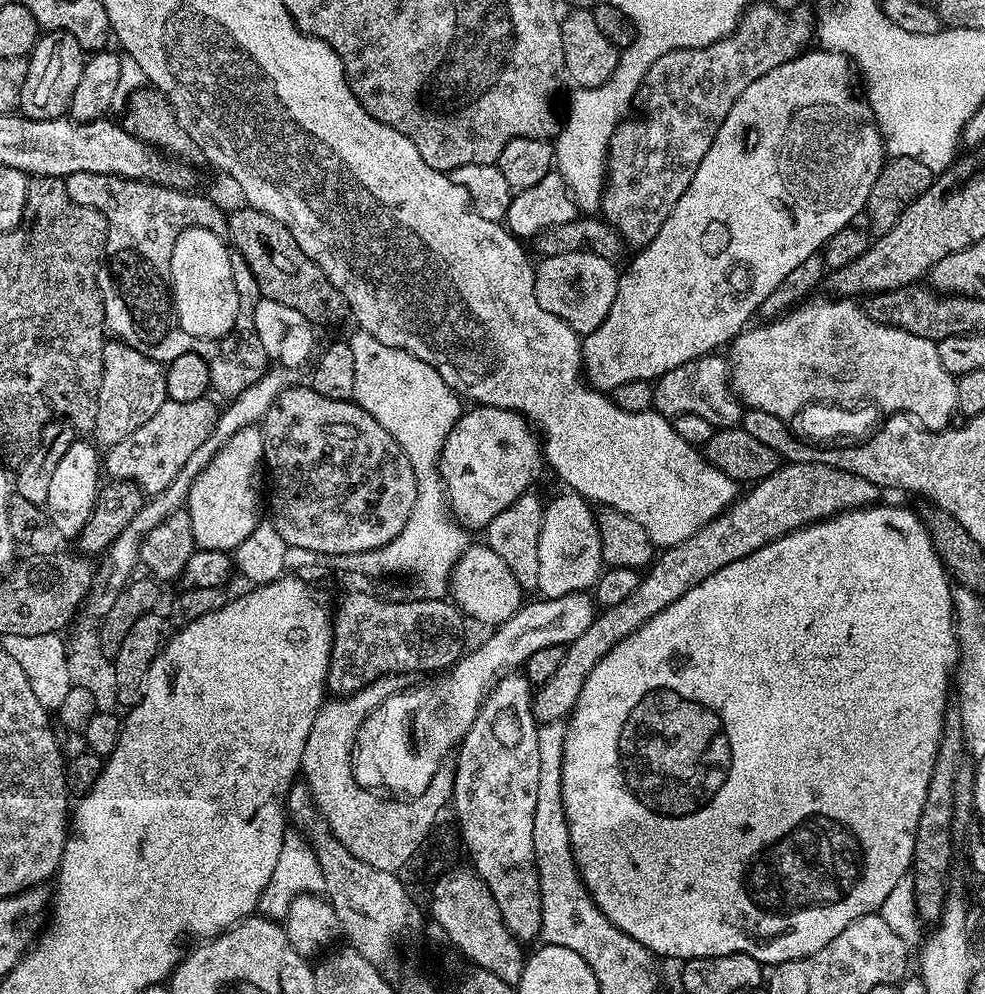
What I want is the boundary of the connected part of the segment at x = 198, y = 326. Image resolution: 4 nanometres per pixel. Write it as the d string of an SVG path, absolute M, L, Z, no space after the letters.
M190 227L186 236L182 234L172 262L182 324L186 330L201 334L205 341L217 341L225 337L237 327L242 314L239 292L234 282L231 251L221 238L217 231Z

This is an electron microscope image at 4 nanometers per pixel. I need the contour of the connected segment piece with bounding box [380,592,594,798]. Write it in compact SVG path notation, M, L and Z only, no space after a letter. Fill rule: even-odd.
M575 592L562 598L546 600L536 598L533 604L525 603L506 623L499 625L496 632L485 644L480 644L472 653L461 655L447 673L444 686L429 698L412 695L410 698L398 696L389 700L383 712L380 725L380 768L388 768L388 784L404 788L412 797L419 796L420 789L428 782L436 767L436 759L454 740L462 740L470 730L484 697L495 687L497 680L505 673L523 666L542 646L569 645L590 626L594 615L594 600L591 595ZM432 707L436 710L428 710ZM406 710L416 712L417 739L420 748L413 749L404 731Z

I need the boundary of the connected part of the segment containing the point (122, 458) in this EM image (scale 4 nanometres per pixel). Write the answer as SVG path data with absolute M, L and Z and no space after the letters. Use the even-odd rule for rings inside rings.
M204 397L191 402L168 400L163 403L154 417L105 453L105 473L109 473L111 479L135 482L145 495L160 493L177 477L190 456L205 444L206 438L210 438L210 434L216 429L218 408L210 401L211 399Z

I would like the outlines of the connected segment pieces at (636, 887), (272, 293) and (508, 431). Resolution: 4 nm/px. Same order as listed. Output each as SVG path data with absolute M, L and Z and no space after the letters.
M869 506L842 512L832 519L821 520L807 527L799 528L787 536L778 538L762 550L754 550L746 558L738 558L738 562L730 562L730 566L722 566L710 578L698 582L682 598L678 598L666 610L654 614L648 622L643 624L634 634L627 636L622 642L609 650L608 653L590 670L582 692L578 694L576 707L571 716L567 717L566 727L576 732L576 724L588 732L588 740L596 740L596 752L608 752L608 744L620 744L616 752L620 752L620 760L624 760L624 788L612 780L612 784L596 784L596 788L588 788L592 792L592 808L576 808L576 788L572 788L572 768L568 768L568 780L562 780L562 802L564 814L568 819L568 841L572 844L572 858L576 867L582 873L582 883L588 890L597 907L606 919L618 930L622 930L634 942L647 948L653 957L673 956L677 962L693 960L694 958L710 958L711 956L725 956L726 954L746 954L762 966L785 964L791 960L801 960L818 950L822 950L846 926L850 926L858 918L879 913L880 907L900 879L909 875L912 868L914 854L914 838L918 826L918 814L922 802L926 798L926 786L930 782L930 770L934 770L936 751L940 745L940 736L944 732L944 709L948 701L948 679L960 662L960 641L956 634L954 623L954 609L952 606L953 585L950 583L949 573L944 563L938 558L932 540L924 528L924 521L915 511L908 508L880 508Z
M243 207L227 217L228 228L226 232L228 236L232 235L231 247L242 254L246 266L253 271L254 278L257 279L260 287L261 297L265 300L282 302L282 306L290 306L290 310L298 310L298 314L302 314L316 326L332 324L335 320L346 316L343 294L332 285L330 278L326 278L324 271L300 249L298 242L294 242L290 230L286 230L286 226L282 226L282 222L270 218L265 212L259 212L257 208Z
M472 406L469 409L469 412L467 409L461 415L460 421L452 427L440 452L440 477L444 479L448 507L456 523L465 530L484 530L506 506L510 506L531 489L528 487L536 476L536 459L541 459L542 448L533 425L519 412L487 406Z

